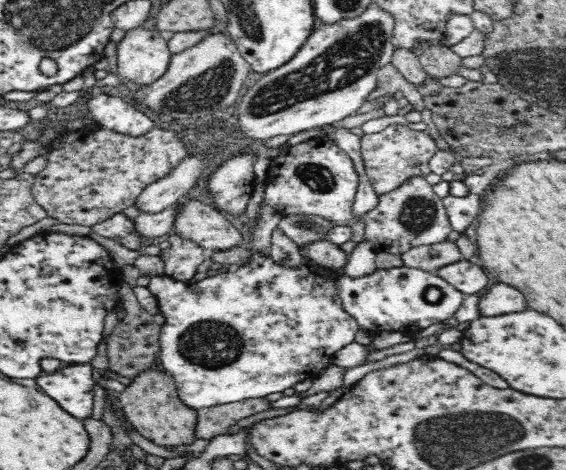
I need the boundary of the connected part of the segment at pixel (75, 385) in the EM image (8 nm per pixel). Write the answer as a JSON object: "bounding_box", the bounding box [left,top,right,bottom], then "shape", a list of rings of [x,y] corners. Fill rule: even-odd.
{"bounding_box":[36,363,94,421],"shape":[[[88,363],[70,364],[49,373],[41,373],[36,377],[38,387],[58,401],[58,405],[74,415],[76,419],[85,421],[90,418],[94,405],[93,367]]]}

